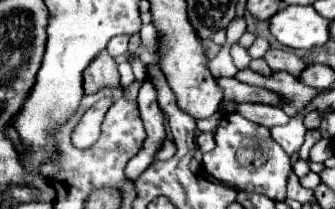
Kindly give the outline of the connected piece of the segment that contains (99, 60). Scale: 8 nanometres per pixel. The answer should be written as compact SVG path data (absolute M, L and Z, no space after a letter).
M102 51L84 71L84 93L96 93L98 89L110 85L116 87L120 83L116 61L108 55L108 51Z

